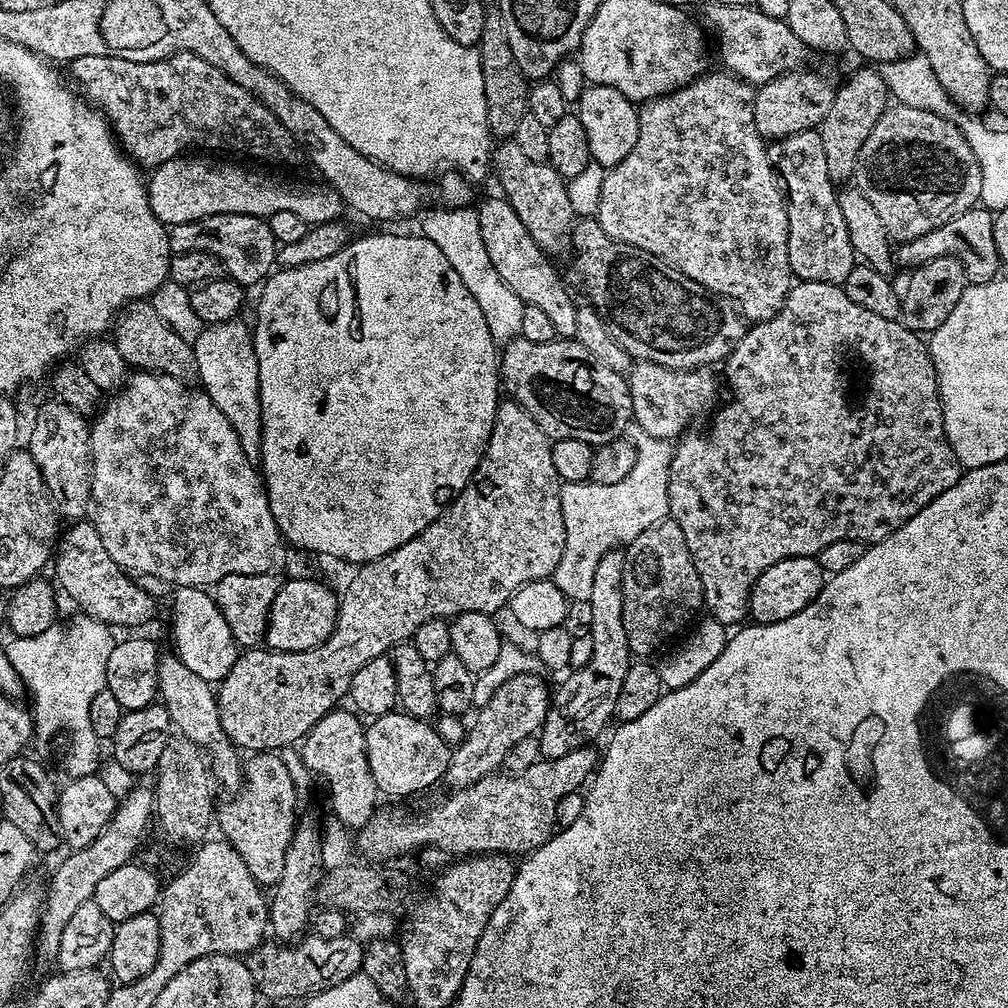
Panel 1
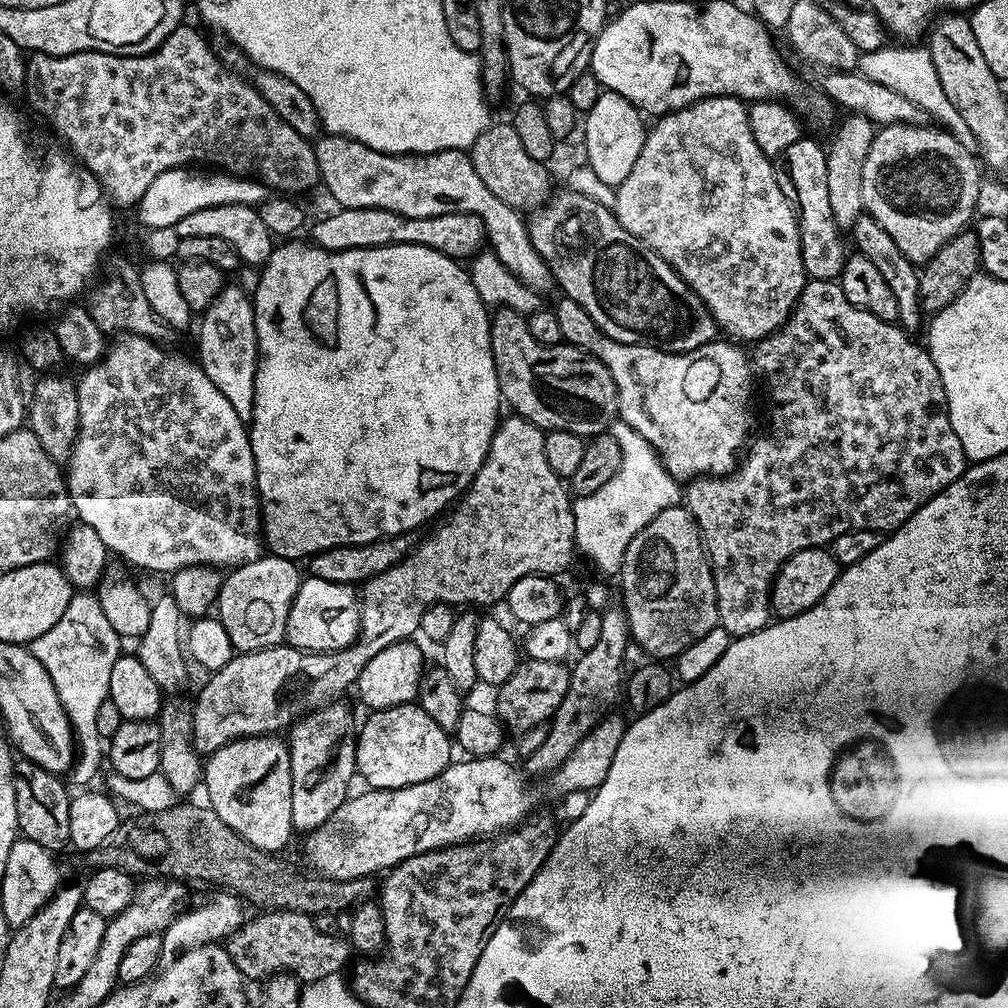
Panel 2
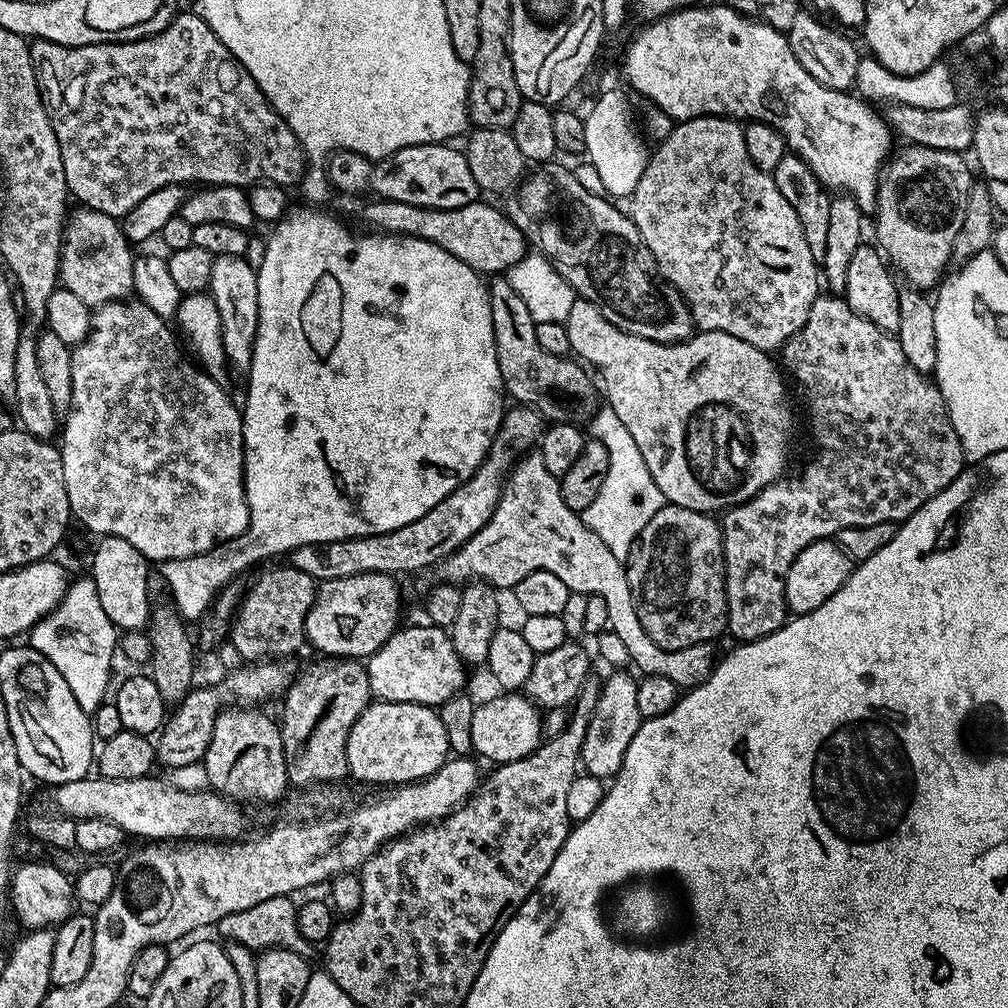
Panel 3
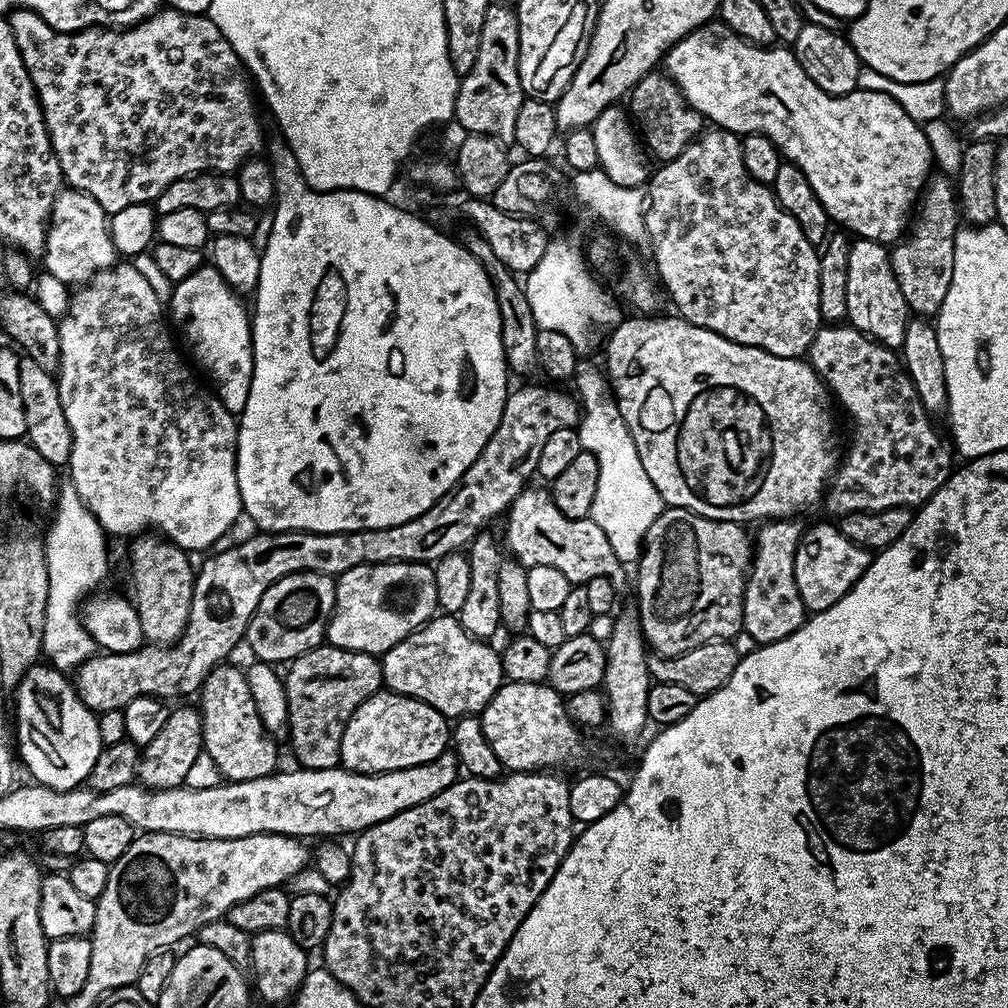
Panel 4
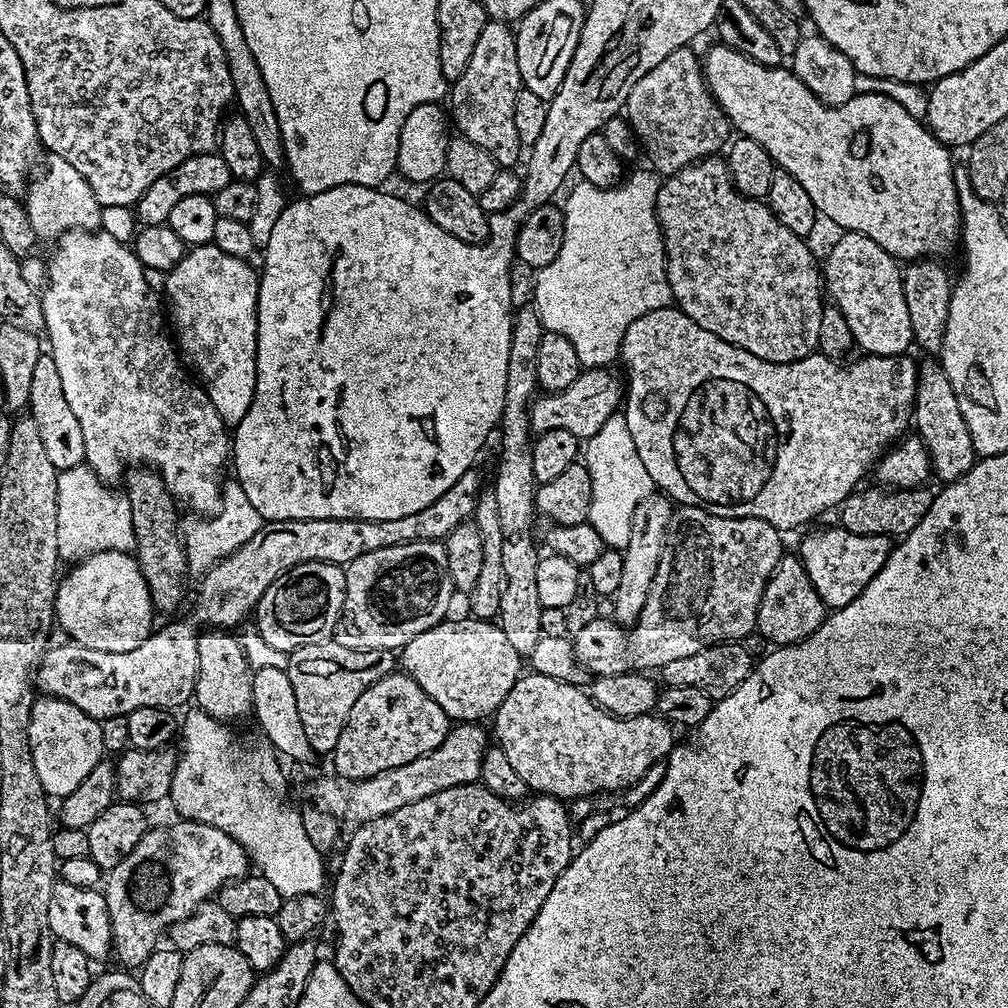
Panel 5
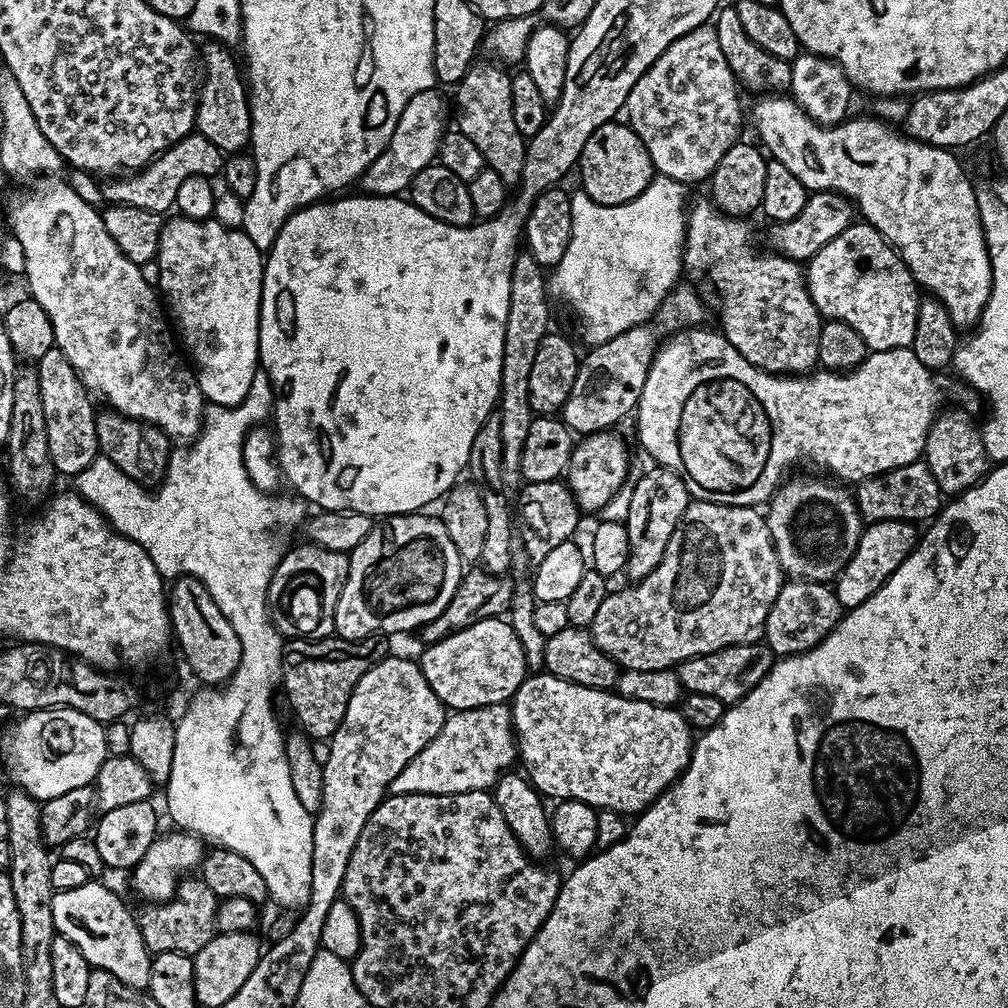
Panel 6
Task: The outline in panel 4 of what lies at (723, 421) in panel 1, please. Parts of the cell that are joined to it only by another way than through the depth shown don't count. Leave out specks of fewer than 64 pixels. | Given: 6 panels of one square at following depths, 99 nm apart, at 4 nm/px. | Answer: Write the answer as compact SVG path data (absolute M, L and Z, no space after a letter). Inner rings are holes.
M828 322L814 334L806 359L821 380L828 385L829 393L844 407L852 419L852 441L826 489L822 501L836 518L848 512L877 512L891 508L911 508L927 502L948 481L954 471L951 443L932 425L933 417L922 406L905 372L901 357L885 344L879 344L865 332L859 332L847 322ZM796 518L769 520L759 525L760 533L754 536L752 566L748 569L742 602L742 632L756 640L752 642L757 645L773 644L794 634L806 619L802 594L798 594L798 582L794 582L794 558L802 535L798 521Z

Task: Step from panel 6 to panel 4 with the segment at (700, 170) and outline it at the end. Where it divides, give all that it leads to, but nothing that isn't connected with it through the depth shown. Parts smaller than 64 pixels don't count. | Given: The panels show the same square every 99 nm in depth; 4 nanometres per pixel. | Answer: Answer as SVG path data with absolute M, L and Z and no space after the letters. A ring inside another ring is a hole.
M660 70L648 72L631 88L626 108L638 129L643 147L651 155L653 152L660 162L673 160L690 141L700 135L706 124L700 112L685 102L684 97L676 91L676 85Z

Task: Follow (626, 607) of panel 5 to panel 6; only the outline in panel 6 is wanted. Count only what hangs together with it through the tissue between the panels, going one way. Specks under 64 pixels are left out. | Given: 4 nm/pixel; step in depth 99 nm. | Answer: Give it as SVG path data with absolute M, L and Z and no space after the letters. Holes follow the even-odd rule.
M667 470L655 471L632 484L633 494L630 497L629 514L623 520L626 534L630 538L630 554L627 555L627 566L624 572L632 582L650 574L661 562L662 554L666 554L670 538L676 527L680 525L682 514L688 509L690 503L686 486L682 478L678 478L678 474Z

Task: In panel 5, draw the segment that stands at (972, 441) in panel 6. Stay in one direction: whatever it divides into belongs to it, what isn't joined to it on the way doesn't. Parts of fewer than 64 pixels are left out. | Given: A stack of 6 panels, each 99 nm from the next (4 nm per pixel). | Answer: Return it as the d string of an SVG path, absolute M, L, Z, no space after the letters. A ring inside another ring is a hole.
M924 358L924 361L919 361L912 420L915 431L928 451L935 479L951 482L962 478L962 474L966 474L975 466L978 457L974 442L970 442L970 426L966 426L966 418L962 418L962 409L958 406L954 386L950 386L950 378L946 378L946 370L939 359Z

